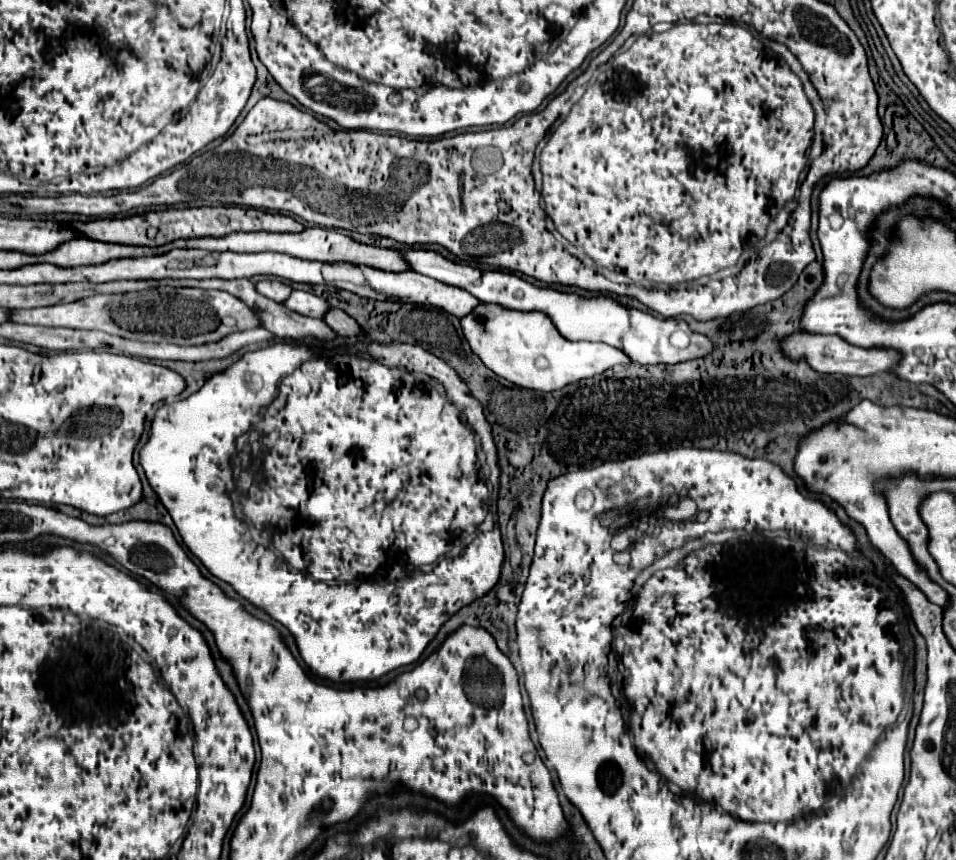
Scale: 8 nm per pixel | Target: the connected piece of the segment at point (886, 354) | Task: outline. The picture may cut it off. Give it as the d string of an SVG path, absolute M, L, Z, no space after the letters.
M795 332L795 334L785 336L781 340L781 350L793 362L805 360L819 374L847 374L847 376L879 374L879 372L887 372L889 368L893 368L899 360L899 354L893 350L881 350L881 348L865 350L865 348L859 348L859 346L853 346L841 340L839 336L813 336L805 332Z

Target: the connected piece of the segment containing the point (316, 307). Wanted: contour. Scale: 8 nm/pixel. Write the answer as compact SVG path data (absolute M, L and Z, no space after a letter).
M293 290L289 294L289 298L285 300L285 306L293 312L299 312L303 316L309 316L309 318L321 318L331 306L317 298L315 294L309 294L309 292L303 292L303 290Z

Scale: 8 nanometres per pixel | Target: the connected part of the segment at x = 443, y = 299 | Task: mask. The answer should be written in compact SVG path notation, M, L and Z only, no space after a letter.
M359 266L359 270L365 276L365 284L361 284L361 286L349 284L349 282L329 282L329 284L345 288L345 290L351 290L357 296L363 296L363 298L397 300L397 302L413 302L413 304L437 306L437 308L443 308L445 312L457 316L457 318L463 318L465 314L469 314L479 304L475 300L475 296L471 296L469 292L465 292L461 288L455 288L455 286L449 286L449 284L443 284L443 282L433 280L429 276L411 272L411 270L407 270L407 272L387 272L387 270L377 270L377 268L369 268L369 266Z

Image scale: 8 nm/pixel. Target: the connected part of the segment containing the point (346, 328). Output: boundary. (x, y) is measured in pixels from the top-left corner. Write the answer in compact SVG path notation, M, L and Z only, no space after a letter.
M331 308L323 316L323 322L341 336L357 336L361 332L361 328L357 328L357 322L353 318L349 318L345 312L341 312L339 308Z

